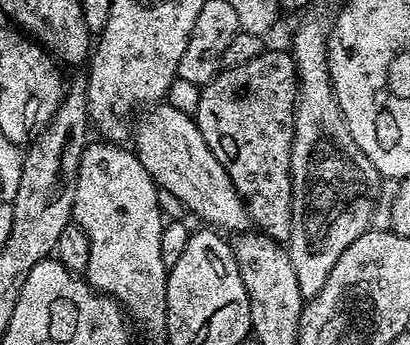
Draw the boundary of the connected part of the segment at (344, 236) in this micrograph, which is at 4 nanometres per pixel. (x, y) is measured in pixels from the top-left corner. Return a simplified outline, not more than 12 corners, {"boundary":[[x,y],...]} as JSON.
{"boundary":[[295,30],[288,251],[303,298],[371,227],[380,177]]}

